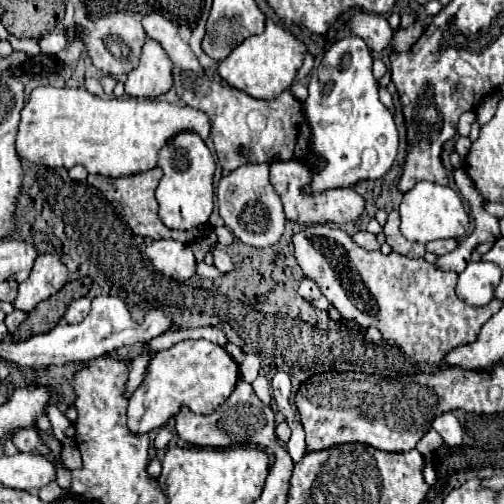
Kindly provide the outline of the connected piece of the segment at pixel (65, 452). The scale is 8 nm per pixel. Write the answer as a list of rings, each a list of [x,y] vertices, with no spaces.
[[[64,445],[64,449],[62,449],[62,461],[64,461],[64,467],[68,467],[70,471],[82,467],[80,451],[76,447],[70,447],[70,445]]]

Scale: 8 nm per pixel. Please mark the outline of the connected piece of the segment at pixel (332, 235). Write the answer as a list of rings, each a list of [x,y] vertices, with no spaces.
[[[310,225],[296,233],[292,241],[296,247],[296,261],[300,269],[320,287],[322,295],[340,311],[344,319],[356,321],[364,329],[376,327],[382,333],[384,341],[396,343],[406,355],[410,355],[418,363],[446,367],[444,355],[464,343],[472,343],[480,333],[480,327],[502,307],[502,301],[498,299],[492,299],[490,307],[468,305],[454,293],[458,279],[454,271],[442,271],[426,259],[410,259],[394,251],[390,255],[382,255],[380,251],[364,251],[342,229],[332,229],[328,225]]]

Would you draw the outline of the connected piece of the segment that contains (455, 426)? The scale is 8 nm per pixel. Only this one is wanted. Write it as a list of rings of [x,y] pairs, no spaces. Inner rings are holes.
[[[442,413],[440,417],[436,417],[432,423],[432,429],[438,431],[444,443],[450,447],[458,447],[462,443],[462,425],[452,413]]]

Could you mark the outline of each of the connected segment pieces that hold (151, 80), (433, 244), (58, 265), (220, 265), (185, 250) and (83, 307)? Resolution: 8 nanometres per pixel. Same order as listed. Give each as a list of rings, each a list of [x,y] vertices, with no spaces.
[[[146,37],[140,63],[128,73],[124,85],[134,97],[158,97],[172,87],[172,61],[160,43]]]
[[[438,239],[438,241],[430,241],[426,245],[426,251],[436,253],[436,255],[446,255],[446,253],[454,251],[456,247],[458,247],[458,241],[456,239]]]
[[[40,255],[34,263],[30,277],[20,283],[16,309],[32,311],[40,301],[58,293],[68,283],[68,269],[58,255]]]
[[[212,249],[212,257],[214,257],[214,265],[216,265],[218,271],[226,273],[226,271],[232,269],[232,261],[230,261],[230,257],[222,249]]]
[[[158,239],[150,241],[146,247],[146,255],[152,265],[172,279],[190,279],[196,273],[196,261],[192,249],[174,239]]]
[[[82,297],[78,301],[72,301],[66,315],[64,315],[64,321],[66,323],[80,323],[90,311],[90,299],[88,297]]]

